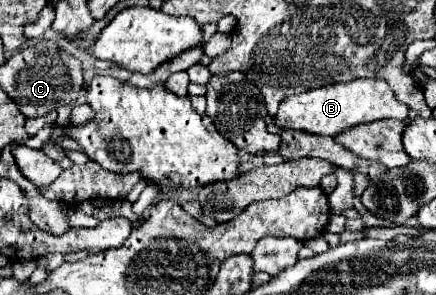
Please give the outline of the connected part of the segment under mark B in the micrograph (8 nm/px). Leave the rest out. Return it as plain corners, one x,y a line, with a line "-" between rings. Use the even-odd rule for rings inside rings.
355,79
351,83
337,83
317,87
281,101
275,115
275,125
295,131
309,131
317,135
337,135
349,127
371,123
377,119
399,119
405,121
409,113
407,105
401,105
387,81
381,79

